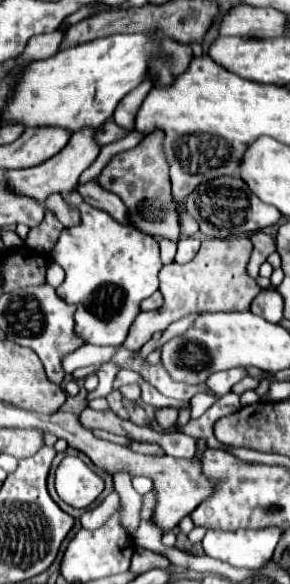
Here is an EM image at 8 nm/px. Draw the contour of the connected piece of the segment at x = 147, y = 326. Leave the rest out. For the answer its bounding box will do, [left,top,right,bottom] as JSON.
[123,238,261,350]

